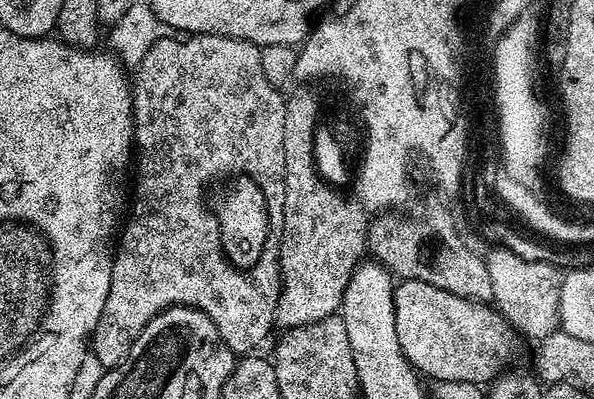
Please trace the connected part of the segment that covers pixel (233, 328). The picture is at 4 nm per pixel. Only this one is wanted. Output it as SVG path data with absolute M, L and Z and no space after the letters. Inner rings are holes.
M198 33L186 36L185 41L176 41L176 36L166 37L155 43L147 55L135 67L136 73L143 75L145 84L150 85L145 93L145 87L141 83L134 82L133 90L133 144L135 146L135 177L137 173L137 186L132 186L131 197L139 197L139 201L131 201L131 208L137 213L135 217L127 217L127 224L120 234L119 248L113 255L113 266L111 267L111 291L107 295L107 303L103 303L103 315L99 315L99 323L91 338L91 351L99 359L99 363L106 369L113 369L127 355L127 351L135 343L135 339L165 310L173 308L174 305L183 305L190 309L201 309L215 323L221 338L228 343L229 348L241 355L249 355L254 352L256 345L265 341L265 336L275 329L277 320L277 304L281 294L281 240L283 239L283 195L284 195L284 155L283 155L283 127L284 109L286 98L282 90L267 81L262 70L260 53L262 46L252 45L249 41L235 39L234 37L220 37L210 33ZM220 173L233 173L232 175L244 175L263 191L265 210L269 216L269 237L265 240L263 255L249 269L238 269L227 256L226 246L221 243L221 224L217 221L217 214L211 208L201 202L201 185L208 183L212 177Z

